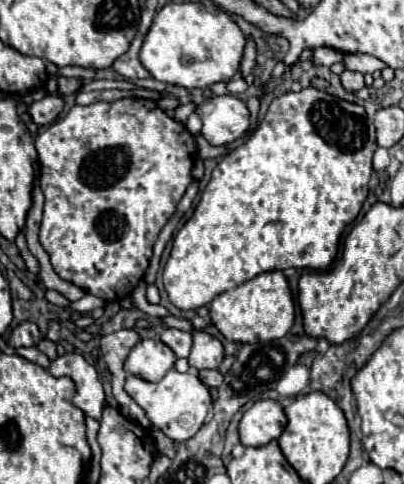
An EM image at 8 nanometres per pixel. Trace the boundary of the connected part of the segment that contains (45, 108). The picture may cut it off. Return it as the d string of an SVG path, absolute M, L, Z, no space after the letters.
M44 96L42 100L32 102L28 112L36 124L44 126L52 122L62 112L62 108L64 108L64 100L60 96Z

